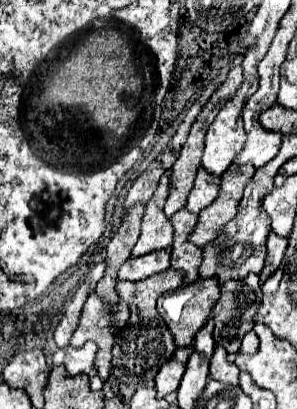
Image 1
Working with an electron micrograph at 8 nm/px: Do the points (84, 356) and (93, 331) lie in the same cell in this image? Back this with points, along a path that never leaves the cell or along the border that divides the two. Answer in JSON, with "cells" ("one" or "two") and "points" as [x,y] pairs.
{"cells":"two","points":[[70,346],[79,348],[82,347],[87,341],[95,342],[98,345],[95,367],[97,373],[99,374],[99,377],[104,382]]}

